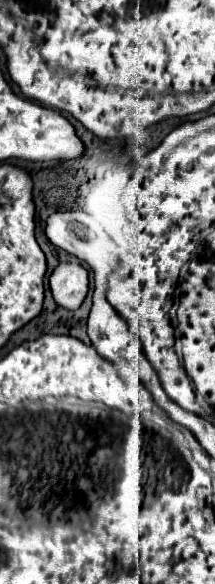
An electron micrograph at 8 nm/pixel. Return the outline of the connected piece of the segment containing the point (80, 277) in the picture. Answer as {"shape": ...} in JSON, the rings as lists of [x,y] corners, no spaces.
{"shape":[[[78,260],[60,262],[50,276],[50,290],[58,306],[80,308],[88,292],[88,270]]]}

